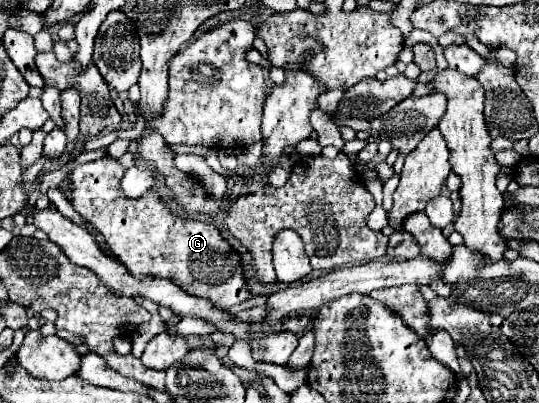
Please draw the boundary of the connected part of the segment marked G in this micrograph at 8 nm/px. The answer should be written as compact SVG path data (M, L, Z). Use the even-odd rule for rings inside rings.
M111 157L83 163L69 173L71 187L63 193L73 209L95 225L113 255L117 255L135 277L143 279L149 275L169 279L177 287L183 287L183 291L219 303L219 307L225 309L251 297L241 255L221 237L221 231L213 223L171 215L155 191L147 191L137 199L127 199L119 189L123 173L125 167Z

